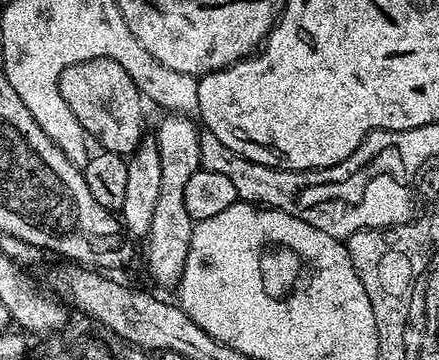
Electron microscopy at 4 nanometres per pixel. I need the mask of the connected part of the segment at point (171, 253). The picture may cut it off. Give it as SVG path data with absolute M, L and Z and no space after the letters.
M168 113L164 115L154 137L158 146L161 163L161 189L157 198L156 208L147 234L143 238L145 243L145 262L153 281L163 288L171 289L179 283L184 272L185 258L188 257L189 239L195 222L189 218L185 209L185 183L189 182L193 174L199 171L200 162L200 129L190 121L188 115L182 113Z

